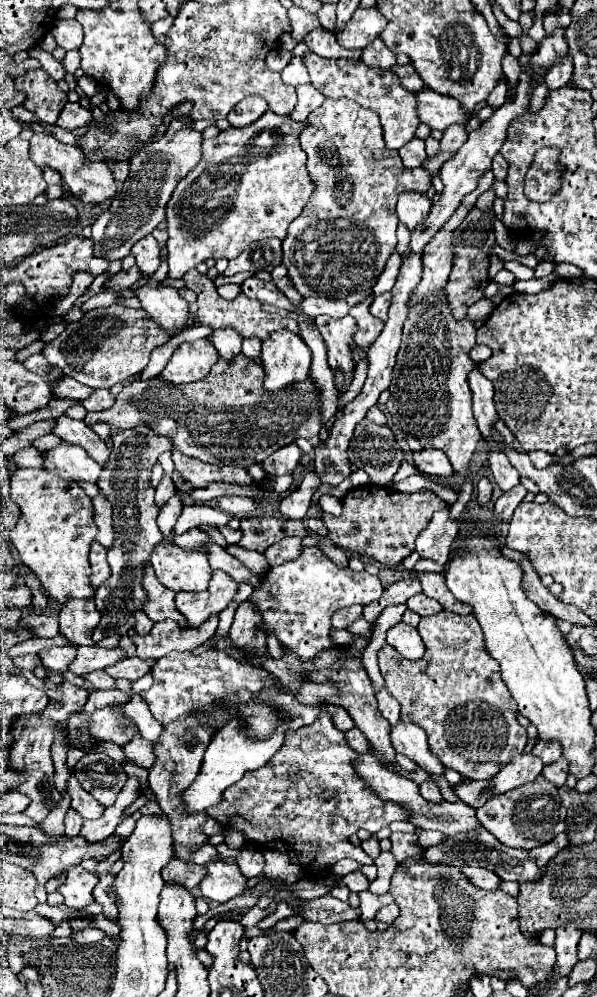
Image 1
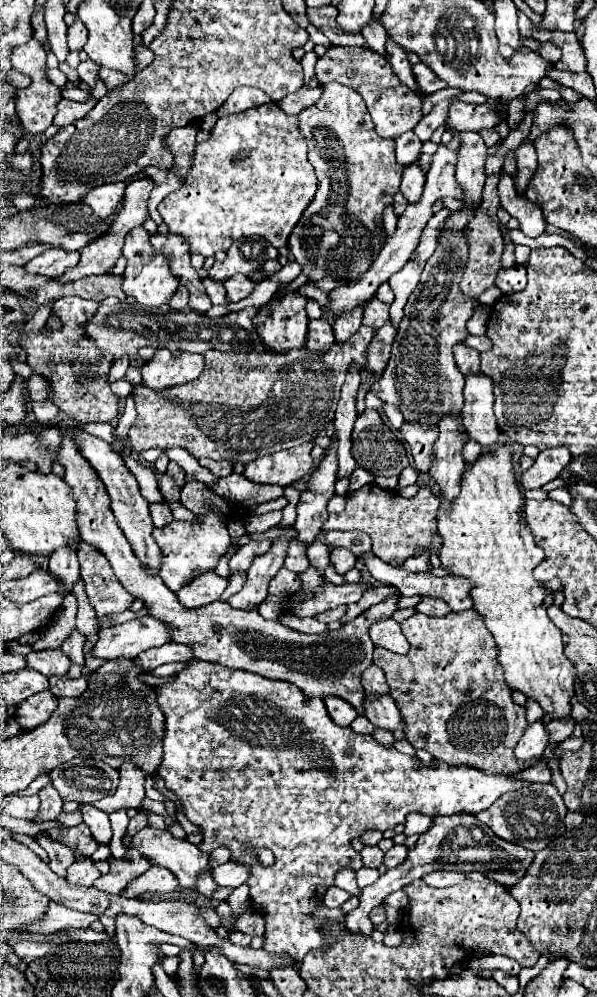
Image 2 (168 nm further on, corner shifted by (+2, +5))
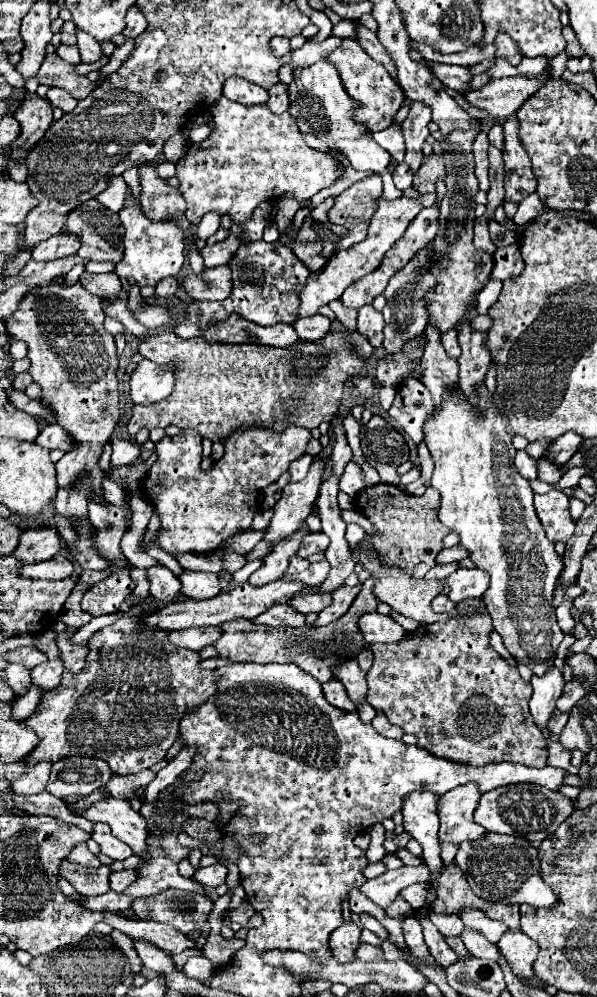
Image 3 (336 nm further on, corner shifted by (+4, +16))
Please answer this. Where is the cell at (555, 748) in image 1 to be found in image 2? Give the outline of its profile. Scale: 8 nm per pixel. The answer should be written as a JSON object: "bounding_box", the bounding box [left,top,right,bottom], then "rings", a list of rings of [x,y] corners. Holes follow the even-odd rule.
{"bounding_box":[546,719,574,743],"rings":[[[554,719],[554,721],[548,721],[546,729],[548,729],[548,735],[550,735],[548,743],[560,743],[560,741],[564,741],[566,737],[572,735],[572,731],[574,731],[574,721],[572,721],[572,719],[564,719],[564,721]]]}

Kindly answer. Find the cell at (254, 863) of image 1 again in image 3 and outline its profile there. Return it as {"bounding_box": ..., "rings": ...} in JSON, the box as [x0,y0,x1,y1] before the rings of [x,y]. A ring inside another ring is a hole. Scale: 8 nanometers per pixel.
{"bounding_box":[194,864,228,888],"rings":[[[214,864],[214,866],[208,866],[208,868],[198,868],[196,874],[194,874],[194,880],[200,882],[202,886],[218,888],[220,884],[224,884],[226,874],[228,874],[226,866],[222,866],[222,864]]]}

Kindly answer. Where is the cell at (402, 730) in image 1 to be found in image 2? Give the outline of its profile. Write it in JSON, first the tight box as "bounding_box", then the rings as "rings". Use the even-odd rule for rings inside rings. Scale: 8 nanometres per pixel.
{"bounding_box":[364,695,404,731],"rings":[[[366,695],[364,707],[366,707],[364,717],[368,717],[374,727],[380,727],[386,731],[394,731],[394,729],[404,731],[404,719],[390,695],[384,695],[384,697]]]}

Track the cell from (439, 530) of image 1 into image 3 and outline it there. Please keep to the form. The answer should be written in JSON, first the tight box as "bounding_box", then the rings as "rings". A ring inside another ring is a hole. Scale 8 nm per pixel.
{"bounding_box":[414,324,458,404],"rings":[[[428,324],[424,330],[426,346],[420,358],[420,364],[414,368],[420,374],[420,382],[432,392],[436,404],[442,402],[444,390],[458,386],[458,362],[446,356],[440,344],[440,328]]]}

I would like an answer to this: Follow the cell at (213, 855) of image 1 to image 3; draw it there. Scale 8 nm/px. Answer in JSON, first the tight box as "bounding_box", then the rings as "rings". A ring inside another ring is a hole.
{"bounding_box":[62,860,110,896],"rings":[[[64,860],[62,876],[84,896],[100,896],[110,890],[108,886],[110,868],[107,865],[101,865],[98,870],[90,870]]]}

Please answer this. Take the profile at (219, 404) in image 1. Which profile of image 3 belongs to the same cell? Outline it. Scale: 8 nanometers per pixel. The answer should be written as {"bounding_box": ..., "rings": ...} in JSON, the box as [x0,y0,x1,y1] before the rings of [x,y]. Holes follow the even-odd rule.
{"bounding_box":[128,330,372,442],"rings":[[[172,330],[154,332],[152,336],[146,336],[138,352],[144,358],[150,358],[158,364],[174,364],[174,392],[170,398],[168,408],[134,408],[134,422],[128,424],[130,436],[136,436],[136,432],[144,426],[148,430],[152,428],[166,428],[168,424],[174,424],[178,428],[194,428],[200,432],[202,438],[208,438],[212,442],[220,442],[224,436],[232,434],[240,428],[252,428],[252,426],[270,426],[270,428],[282,428],[290,422],[302,428],[318,428],[322,422],[330,422],[342,400],[344,382],[358,374],[364,366],[364,358],[372,356],[372,346],[360,332],[328,332],[318,342],[304,342],[296,344],[294,348],[272,348],[272,346],[258,346],[258,344],[208,344],[202,340],[202,336],[192,340],[182,340],[174,336]]]}

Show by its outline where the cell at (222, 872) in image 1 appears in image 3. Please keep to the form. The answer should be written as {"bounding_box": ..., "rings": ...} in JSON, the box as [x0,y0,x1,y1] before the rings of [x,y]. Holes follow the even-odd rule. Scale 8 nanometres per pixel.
{"bounding_box":[78,798,148,854],"rings":[[[102,798],[90,804],[88,808],[78,810],[78,814],[90,822],[108,824],[112,834],[124,844],[128,844],[134,850],[134,854],[146,852],[146,838],[148,838],[146,820],[142,820],[140,812],[134,812],[126,800]]]}

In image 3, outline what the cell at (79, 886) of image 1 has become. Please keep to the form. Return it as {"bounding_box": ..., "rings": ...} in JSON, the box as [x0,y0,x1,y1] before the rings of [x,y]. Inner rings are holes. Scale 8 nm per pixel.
{"bounding_box":[68,842,100,868],"rings":[[[86,842],[76,844],[74,850],[68,854],[68,860],[76,862],[76,864],[82,864],[82,866],[90,866],[90,868],[98,868],[100,866],[100,860],[86,848]]]}

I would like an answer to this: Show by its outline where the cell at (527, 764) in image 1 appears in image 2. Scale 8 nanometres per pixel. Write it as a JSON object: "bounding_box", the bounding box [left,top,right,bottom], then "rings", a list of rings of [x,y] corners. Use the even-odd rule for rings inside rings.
{"bounding_box":[514,721,548,761],"rings":[[[536,721],[528,725],[522,739],[518,741],[514,755],[520,761],[540,761],[544,757],[544,751],[548,747],[548,733],[542,721]]]}

